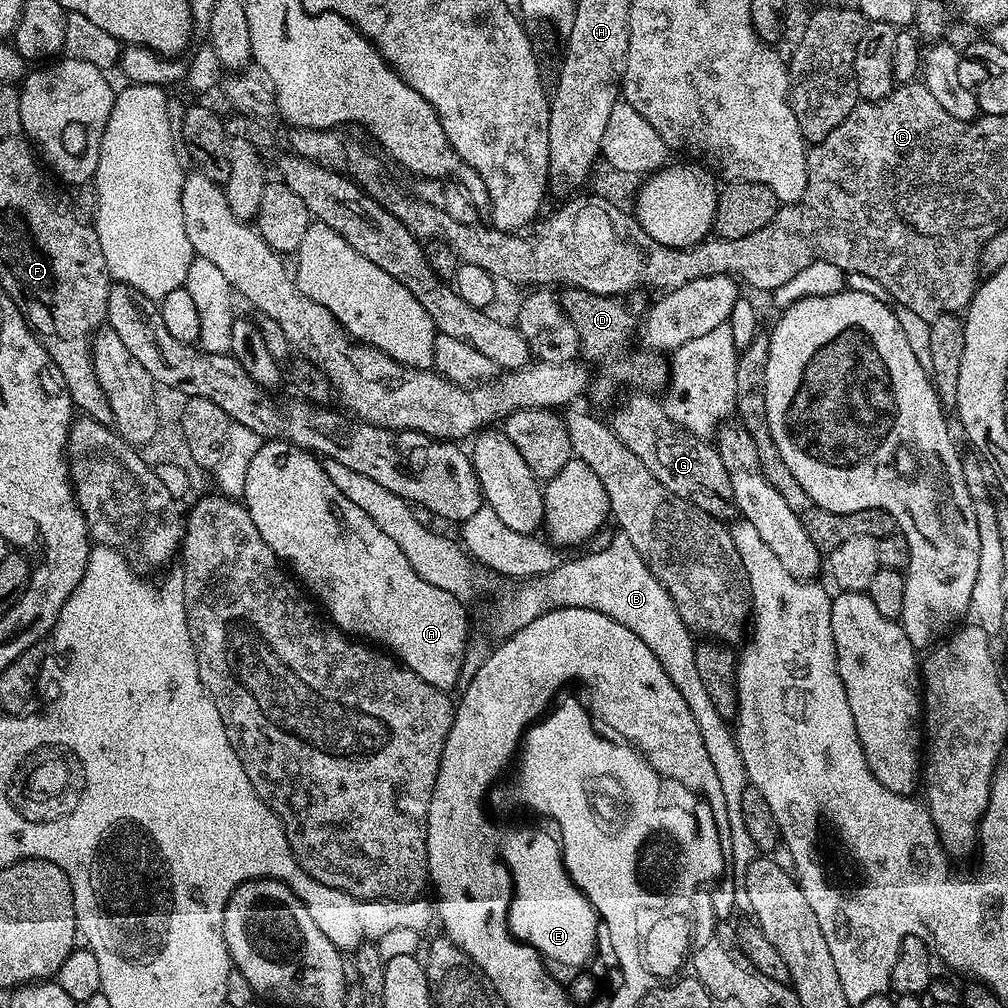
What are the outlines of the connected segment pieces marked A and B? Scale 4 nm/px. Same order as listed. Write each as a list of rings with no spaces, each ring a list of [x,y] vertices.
[[[284,440],[264,442],[254,458],[249,459],[242,503],[254,526],[258,526],[262,542],[274,550],[287,571],[311,593],[327,619],[341,632],[387,650],[404,667],[418,674],[422,682],[430,682],[430,686],[452,690],[459,685],[459,672],[470,643],[468,612],[460,605],[463,604],[461,597],[430,586],[426,578],[418,578],[394,538],[382,534],[382,530],[374,526],[374,518],[354,506],[354,502],[330,482],[330,474],[326,474],[323,463],[313,453]]]
[[[616,534],[605,548],[600,548],[589,556],[580,556],[577,560],[565,559],[553,572],[521,579],[511,586],[513,588],[506,589],[497,598],[496,609],[492,612],[492,628],[500,638],[513,636],[515,632],[522,630],[522,626],[530,626],[534,618],[555,608],[585,608],[601,612],[614,622],[620,622],[626,630],[638,634],[638,638],[642,638],[642,642],[650,646],[654,658],[662,662],[662,670],[666,670],[670,682],[674,682],[678,694],[682,694],[686,706],[690,706],[690,714],[694,714],[694,722],[698,722],[698,730],[702,734],[702,746],[706,746],[706,754],[710,754],[710,763],[718,773],[722,799],[726,802],[726,818],[730,822],[732,896],[745,914],[751,913],[750,894],[746,894],[746,870],[758,859],[758,853],[742,818],[742,793],[750,787],[746,762],[742,762],[742,754],[736,745],[736,737],[729,721],[718,714],[710,702],[710,695],[702,686],[695,662],[698,644],[693,633],[682,622],[662,582],[658,582],[654,574],[650,574],[646,562],[642,562],[642,556],[638,554],[638,550],[634,550],[634,542],[630,542],[630,538],[622,534]]]

